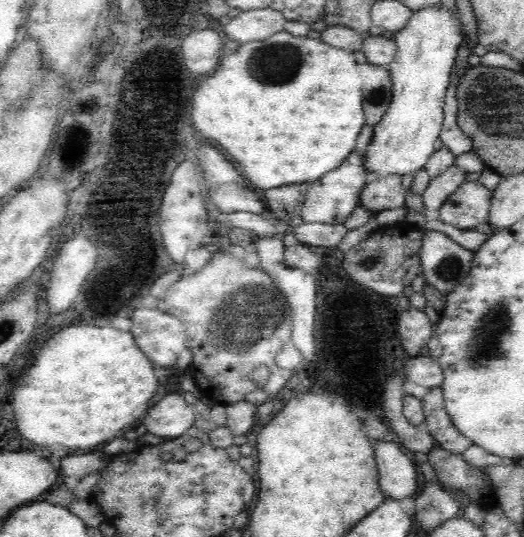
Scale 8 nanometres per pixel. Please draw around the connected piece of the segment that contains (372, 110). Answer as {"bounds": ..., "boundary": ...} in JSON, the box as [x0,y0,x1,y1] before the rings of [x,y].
{"bounds":[358,63,393,127],"boundary":[[[364,63],[359,64],[358,71],[362,78],[365,125],[373,127],[375,124],[379,124],[391,104],[393,92],[390,65],[375,66]]]}

